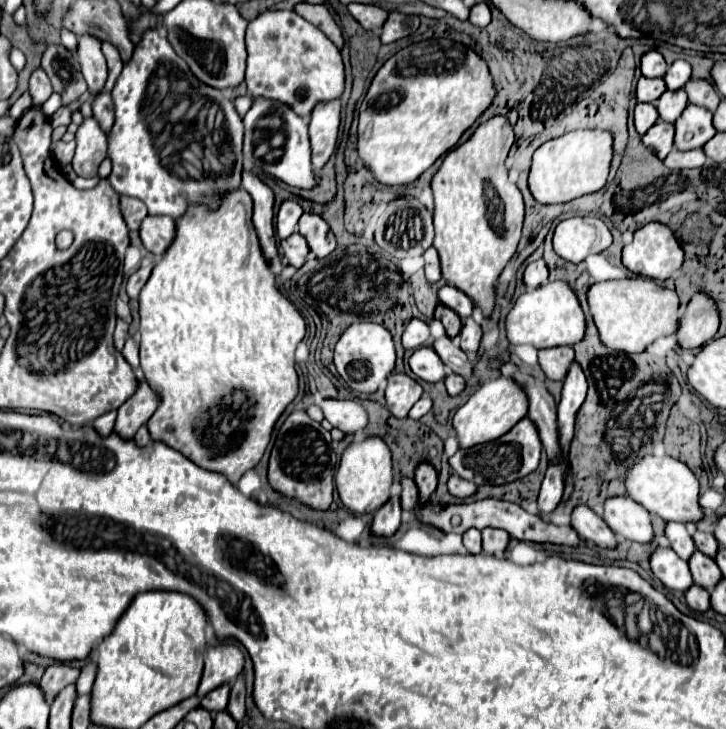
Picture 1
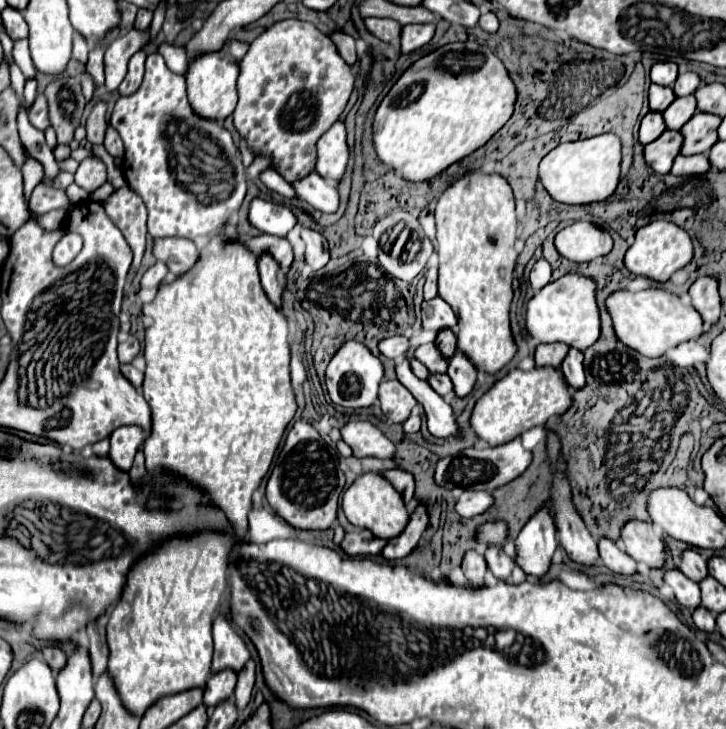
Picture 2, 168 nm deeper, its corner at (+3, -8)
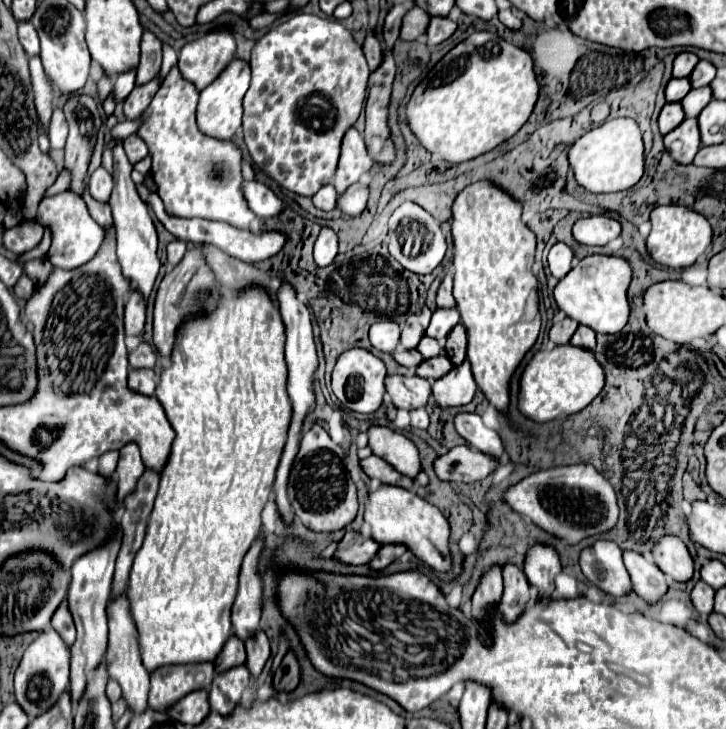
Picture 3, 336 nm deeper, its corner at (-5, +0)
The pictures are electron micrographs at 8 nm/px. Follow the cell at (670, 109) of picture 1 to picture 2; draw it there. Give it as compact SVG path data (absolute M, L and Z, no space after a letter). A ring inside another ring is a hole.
M686 95L686 97L676 97L662 115L668 129L682 129L692 119L694 113L696 113L696 97Z

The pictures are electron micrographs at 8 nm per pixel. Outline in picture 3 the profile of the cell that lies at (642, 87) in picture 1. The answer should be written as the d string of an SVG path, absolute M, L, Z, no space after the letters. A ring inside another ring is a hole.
M670 79L666 85L666 101L682 101L686 97L686 93L690 91L690 81L684 79Z

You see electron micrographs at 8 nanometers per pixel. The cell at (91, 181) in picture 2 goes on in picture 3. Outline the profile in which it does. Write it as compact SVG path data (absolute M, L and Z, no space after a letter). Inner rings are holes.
M98 167L98 169L90 175L88 187L90 187L90 195L92 195L94 199L98 199L98 201L108 201L110 191L112 191L112 175L110 175L104 167Z

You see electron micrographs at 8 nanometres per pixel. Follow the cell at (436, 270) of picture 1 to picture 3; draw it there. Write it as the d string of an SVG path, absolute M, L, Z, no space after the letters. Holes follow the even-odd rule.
M446 273L446 277L442 279L442 283L438 287L436 303L438 303L438 307L452 307L454 305L454 297L452 297L452 275L450 273Z

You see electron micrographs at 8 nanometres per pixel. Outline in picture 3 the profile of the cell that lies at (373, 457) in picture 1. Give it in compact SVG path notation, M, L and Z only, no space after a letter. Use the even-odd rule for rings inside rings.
M378 485L368 493L368 501L364 507L364 521L372 527L372 539L380 545L386 543L404 543L416 557L420 557L426 565L436 571L450 569L450 551L448 551L448 535L450 527L444 515L408 489L396 485Z

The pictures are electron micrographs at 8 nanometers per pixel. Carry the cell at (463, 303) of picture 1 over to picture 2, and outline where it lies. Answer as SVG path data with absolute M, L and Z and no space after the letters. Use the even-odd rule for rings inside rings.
M440 297L432 301L422 303L422 327L432 329L432 331L442 331L442 329L454 329L456 327L456 315L454 311L442 301Z

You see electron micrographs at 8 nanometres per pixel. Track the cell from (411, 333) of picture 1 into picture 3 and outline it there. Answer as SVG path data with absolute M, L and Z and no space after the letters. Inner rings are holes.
M386 319L386 321L378 321L370 327L370 343L372 347L376 347L378 351L396 351L400 345L400 325Z

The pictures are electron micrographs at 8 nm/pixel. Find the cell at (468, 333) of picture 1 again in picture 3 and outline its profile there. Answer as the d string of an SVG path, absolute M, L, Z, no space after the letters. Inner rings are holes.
M468 359L462 365L454 367L442 379L436 379L432 385L436 403L442 407L460 407L460 405L470 403L476 389L478 389L478 385L474 381L472 367L470 367Z

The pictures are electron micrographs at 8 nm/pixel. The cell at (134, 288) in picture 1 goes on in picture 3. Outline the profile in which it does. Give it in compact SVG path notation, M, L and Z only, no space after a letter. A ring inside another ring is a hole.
M176 239L176 241L172 241L172 243L168 245L166 253L168 253L168 265L170 265L170 267L176 267L176 265L182 261L184 253L186 253L186 243L180 241L180 239Z

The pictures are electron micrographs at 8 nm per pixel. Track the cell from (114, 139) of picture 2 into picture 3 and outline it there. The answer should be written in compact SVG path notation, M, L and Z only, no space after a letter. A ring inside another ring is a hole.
M130 135L124 139L124 151L126 151L130 163L138 163L148 155L148 147L138 135Z

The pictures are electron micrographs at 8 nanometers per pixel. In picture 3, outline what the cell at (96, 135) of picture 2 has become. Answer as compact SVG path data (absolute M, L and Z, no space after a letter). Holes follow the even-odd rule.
M114 139L112 153L114 153L114 189L112 189L108 203L112 207L114 227L116 227L116 235L118 235L118 263L122 267L122 273L134 283L132 287L138 287L142 291L142 295L148 297L152 291L152 285L156 281L158 269L160 269L160 261L156 255L158 237L156 237L154 223L148 215L148 205L138 197L134 181L130 179L132 165L122 149L122 139Z

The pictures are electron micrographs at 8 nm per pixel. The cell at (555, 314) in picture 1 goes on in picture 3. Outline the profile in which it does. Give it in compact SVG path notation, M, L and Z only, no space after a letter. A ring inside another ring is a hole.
M608 255L584 257L578 265L570 269L566 277L558 281L558 285L554 287L554 301L558 309L576 323L586 325L602 335L618 333L626 325L630 313L626 299L630 275L632 271L628 263L620 257L608 257Z

